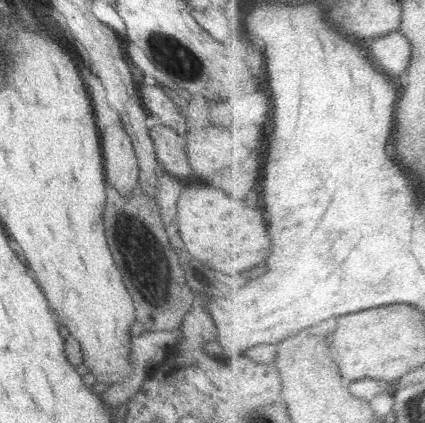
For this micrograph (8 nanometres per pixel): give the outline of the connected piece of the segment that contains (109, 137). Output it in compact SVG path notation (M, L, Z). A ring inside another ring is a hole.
M115 120L101 134L105 180L124 197L139 191L139 165L130 135L120 120Z

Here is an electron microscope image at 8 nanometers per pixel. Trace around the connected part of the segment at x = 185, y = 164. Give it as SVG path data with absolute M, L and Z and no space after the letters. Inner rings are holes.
M154 121L150 123L149 135L155 146L155 156L161 171L177 178L194 174L194 167L190 163L186 148L186 135L178 134L173 128Z

